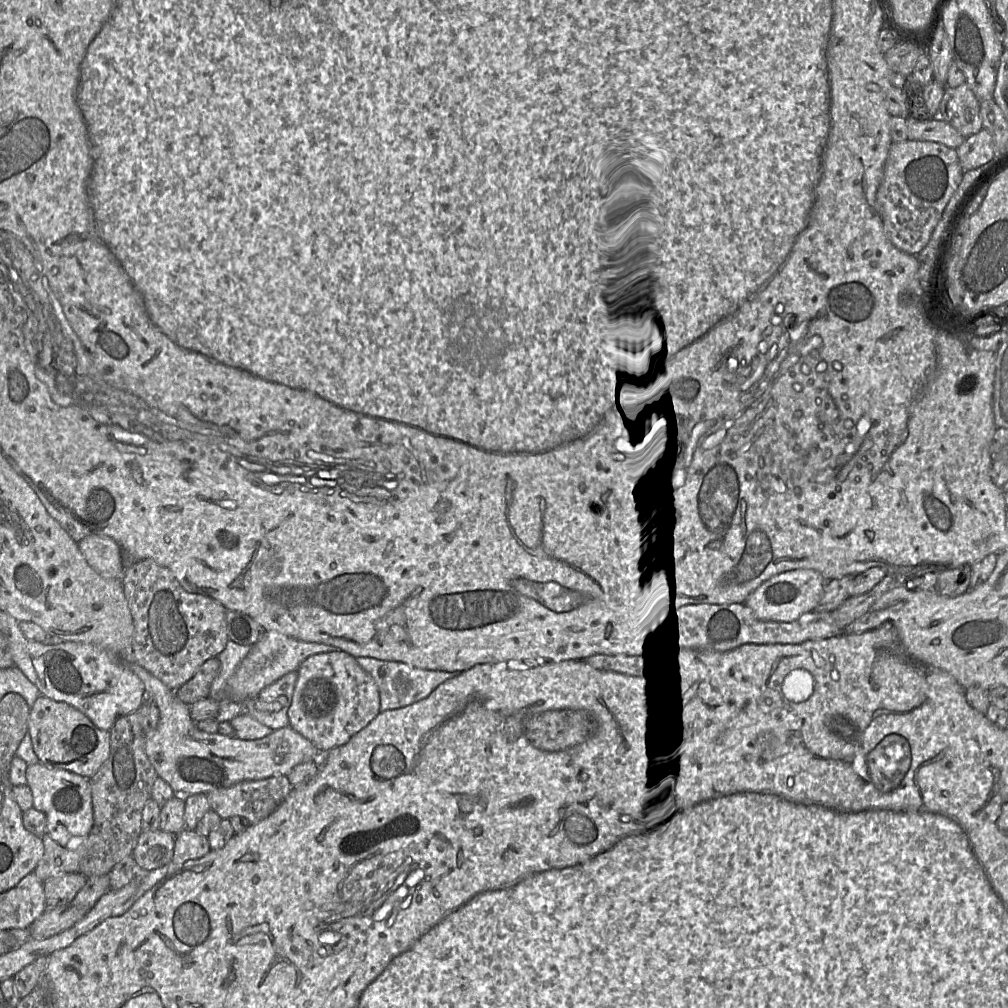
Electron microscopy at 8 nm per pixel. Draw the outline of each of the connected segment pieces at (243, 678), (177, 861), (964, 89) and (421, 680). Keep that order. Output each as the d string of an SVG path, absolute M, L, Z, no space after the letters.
M267 631L258 642L251 646L247 656L227 680L224 690L225 697L239 703L253 701L258 698L257 696L265 687L276 682L287 673L297 672L300 665L308 657L333 651L341 650L327 644L305 642L276 631Z
M185 828L175 835L174 854L171 863L174 870L180 868L186 861L199 859L211 851L209 840L196 830Z
M967 83L946 87L938 118L948 122L965 138L983 129L980 101Z
M355 657L358 664L374 679L380 697L380 712L412 705L428 697L439 685L456 675L455 672L428 670L409 666L403 662Z

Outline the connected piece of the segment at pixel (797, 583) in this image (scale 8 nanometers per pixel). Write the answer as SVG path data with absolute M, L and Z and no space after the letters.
M795 569L780 573L763 582L746 599L744 605L747 606L753 615L762 621L792 622L802 615L815 610L824 593L826 581L823 576L812 569Z

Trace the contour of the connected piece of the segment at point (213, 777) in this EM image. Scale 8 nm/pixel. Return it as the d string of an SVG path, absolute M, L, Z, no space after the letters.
M129 663L128 667L138 676L138 678L144 683L145 685L145 691L146 691L146 699L148 698L149 701L154 703L158 710L159 710L159 723L155 730L153 732L147 732L146 733L146 743L145 743L145 752L153 765L155 771L157 772L158 776L161 777L164 781L166 781L171 788L174 790L174 792L178 795L188 796L193 794L208 794L209 792L220 789L220 788L228 788L233 786L236 783L239 783L241 781L246 780L261 780L265 778L269 778L272 776L277 775L285 775L287 776L288 773L291 771L293 767L295 767L298 764L308 762L308 761L315 761L318 765L318 770L320 765L324 761L324 756L326 752L321 753L308 739L303 737L301 734L296 732L293 728L290 726L283 727L277 730L274 730L271 734L256 740L241 740L236 737L228 737L219 733L207 733L205 731L200 730L195 721L190 716L190 710L189 710L189 704L186 704L182 702L177 696L176 692L169 689L165 684L163 684L159 679L154 677L151 673L149 673L147 670L145 670L143 667L139 666L135 663Z

